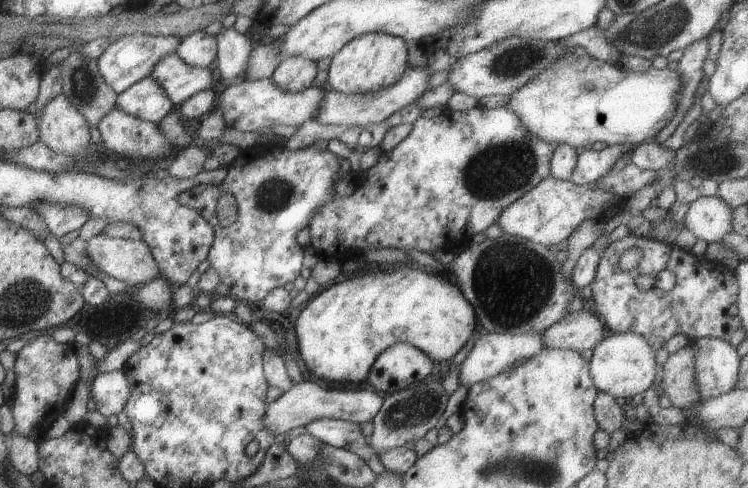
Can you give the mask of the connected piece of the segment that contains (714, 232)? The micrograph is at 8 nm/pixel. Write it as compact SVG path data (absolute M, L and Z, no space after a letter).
M702 196L689 203L685 214L684 226L698 239L721 241L728 232L732 232L732 212L722 198Z

